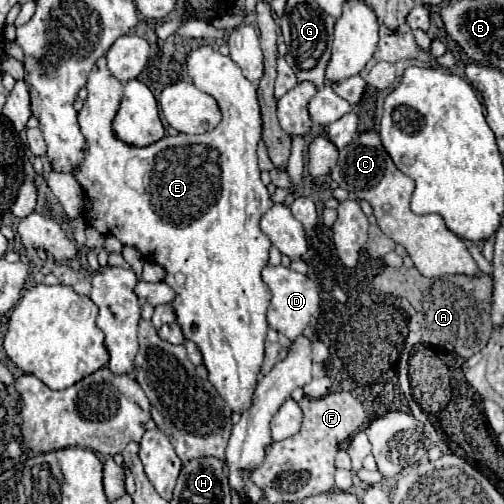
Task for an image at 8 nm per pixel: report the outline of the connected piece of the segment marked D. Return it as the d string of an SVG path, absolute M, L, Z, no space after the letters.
M266 266L262 270L262 280L266 282L272 298L268 306L268 326L284 334L288 340L294 340L302 334L302 330L310 324L312 316L320 312L320 294L318 282L310 280L308 276L294 272L284 266Z

